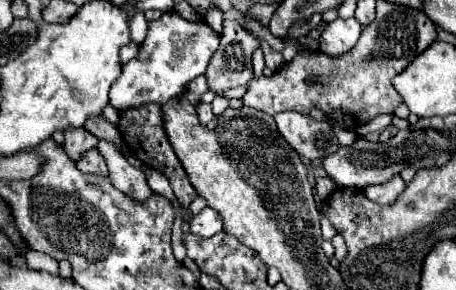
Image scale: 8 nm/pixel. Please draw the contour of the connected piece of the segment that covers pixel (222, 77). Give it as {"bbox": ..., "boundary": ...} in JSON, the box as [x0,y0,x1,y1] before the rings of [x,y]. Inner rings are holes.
{"bbox":[205,20,261,94],"boundary":[[[225,20],[219,48],[205,72],[209,90],[213,94],[221,94],[225,90],[245,86],[253,78],[251,54],[257,48],[261,48],[261,42],[247,34],[237,20]]]}

